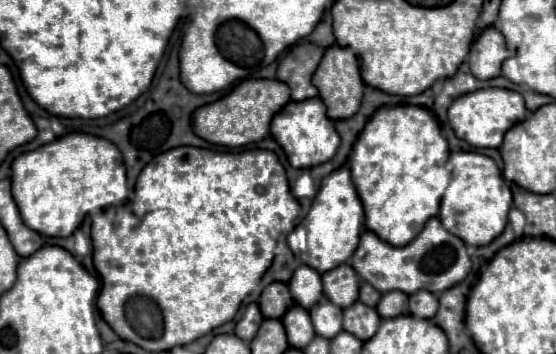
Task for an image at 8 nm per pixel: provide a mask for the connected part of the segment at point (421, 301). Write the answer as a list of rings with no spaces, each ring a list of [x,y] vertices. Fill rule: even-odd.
[[[417,291],[409,295],[409,313],[421,319],[431,319],[439,309],[439,299],[437,295],[429,291]]]

